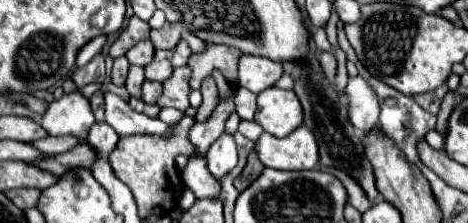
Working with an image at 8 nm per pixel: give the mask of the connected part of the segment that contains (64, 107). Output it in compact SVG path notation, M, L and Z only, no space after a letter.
M76 90L48 104L40 124L50 136L74 136L82 144L94 124L94 114L90 112L88 100Z

